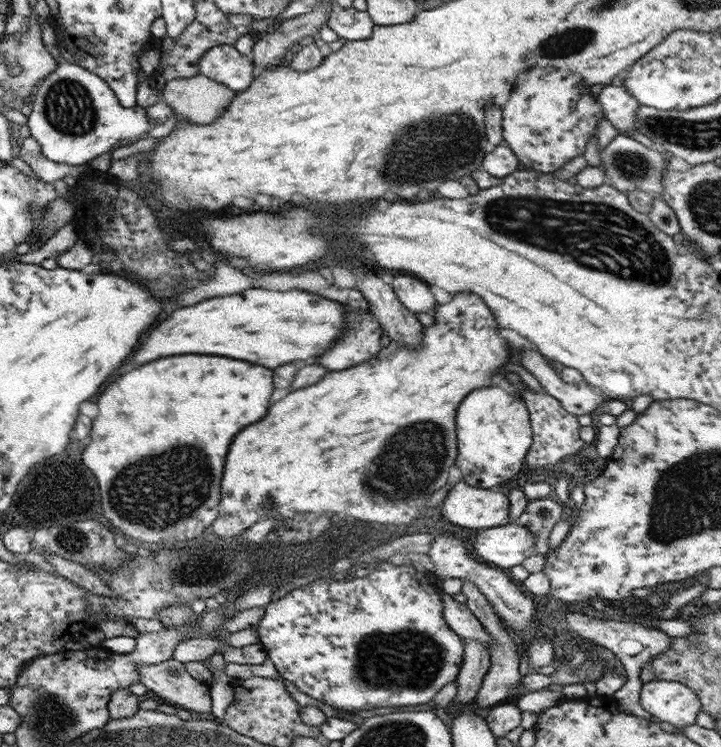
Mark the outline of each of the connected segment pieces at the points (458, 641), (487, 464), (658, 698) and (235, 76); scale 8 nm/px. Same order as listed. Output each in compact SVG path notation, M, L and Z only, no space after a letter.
M387 561L378 563L374 572L362 578L347 577L343 580L334 580L334 577L316 579L299 588L290 590L285 596L272 600L266 606L266 614L256 626L259 642L264 646L270 660L275 664L282 680L290 680L304 694L314 700L320 700L328 706L340 710L372 710L372 708L386 708L386 706L412 706L426 704L436 696L446 683L456 681L464 658L464 642L462 637L452 630L443 616L442 592L440 582L434 573L423 574L413 565L394 565Z
M492 385L470 392L458 406L455 428L458 440L455 464L462 471L465 484L478 489L491 489L522 470L533 434L530 414L520 391L508 393Z
M665 680L646 682L641 688L640 701L646 712L650 712L652 717L659 718L661 724L670 729L693 725L701 710L700 698L693 690L690 690L688 686L684 686L681 682Z
M218 45L208 50L200 60L200 75L240 92L252 84L255 64L250 55L240 54L236 47Z

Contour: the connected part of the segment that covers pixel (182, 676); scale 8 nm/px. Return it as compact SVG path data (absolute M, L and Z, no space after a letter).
M174 657L155 665L140 665L140 681L156 696L189 711L212 712L209 685L192 678Z

